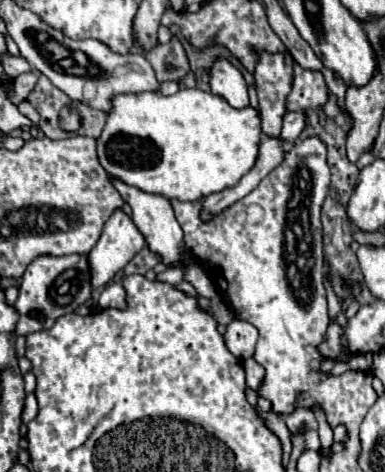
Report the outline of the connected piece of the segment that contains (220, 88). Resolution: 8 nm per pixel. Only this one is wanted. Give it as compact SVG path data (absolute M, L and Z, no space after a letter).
M216 58L208 70L210 90L218 96L224 96L230 106L244 108L248 106L248 90L242 72L226 58Z

